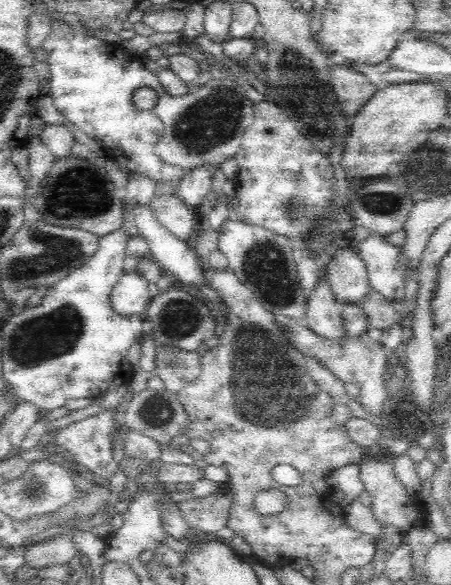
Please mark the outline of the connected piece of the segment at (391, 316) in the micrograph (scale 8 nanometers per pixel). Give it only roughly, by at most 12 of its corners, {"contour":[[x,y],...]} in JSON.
{"contour":[[369,290],[359,307],[368,326],[388,330],[398,320],[389,299]]}

